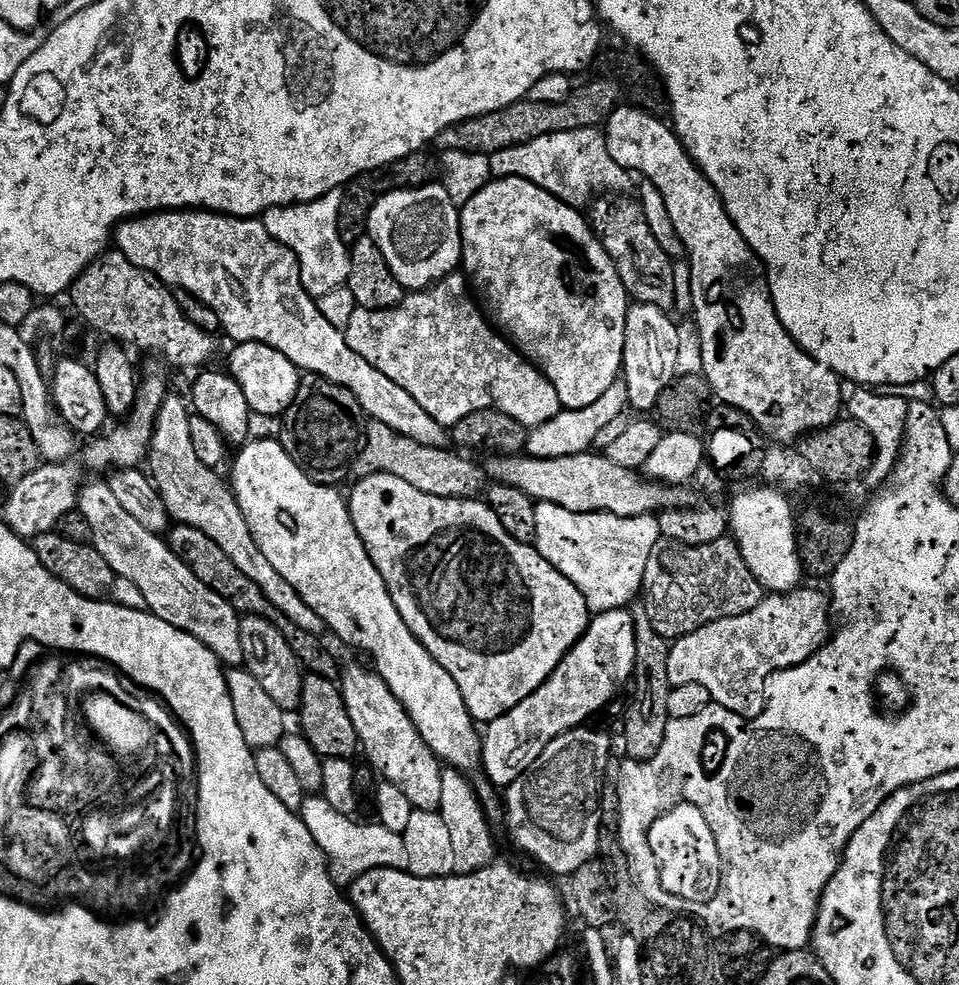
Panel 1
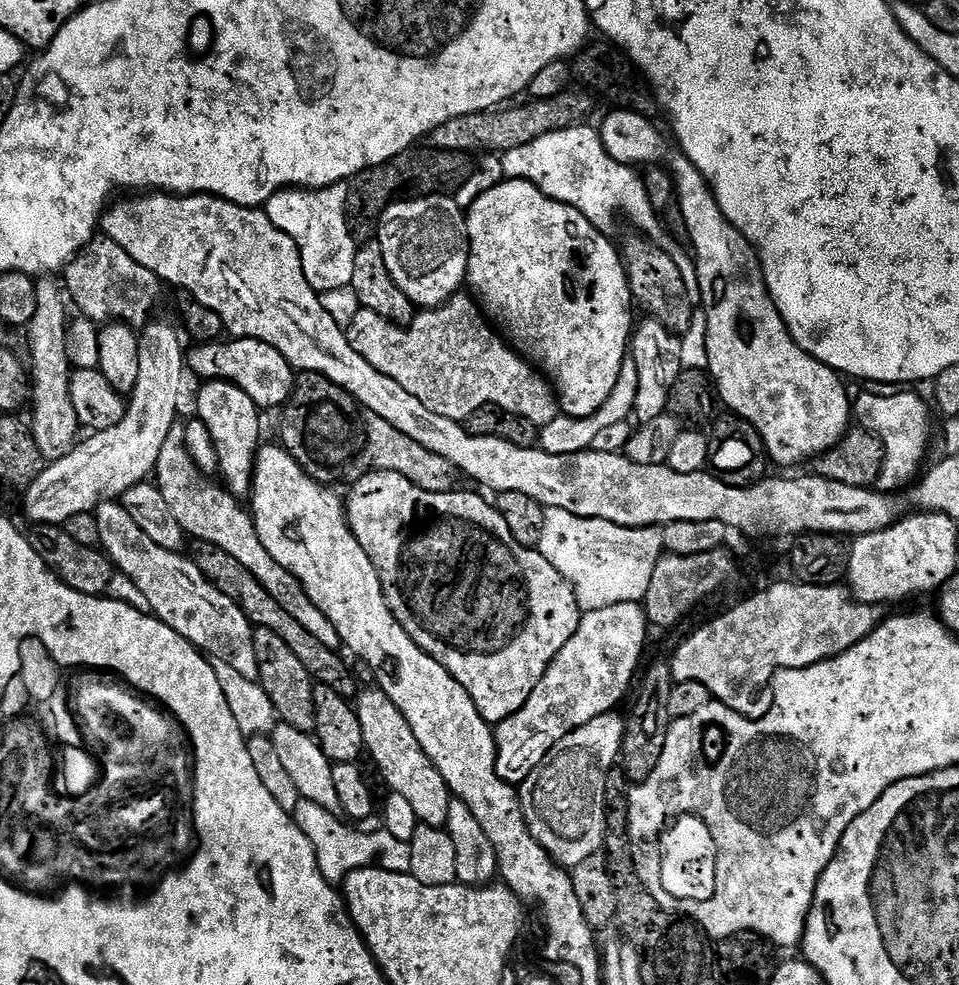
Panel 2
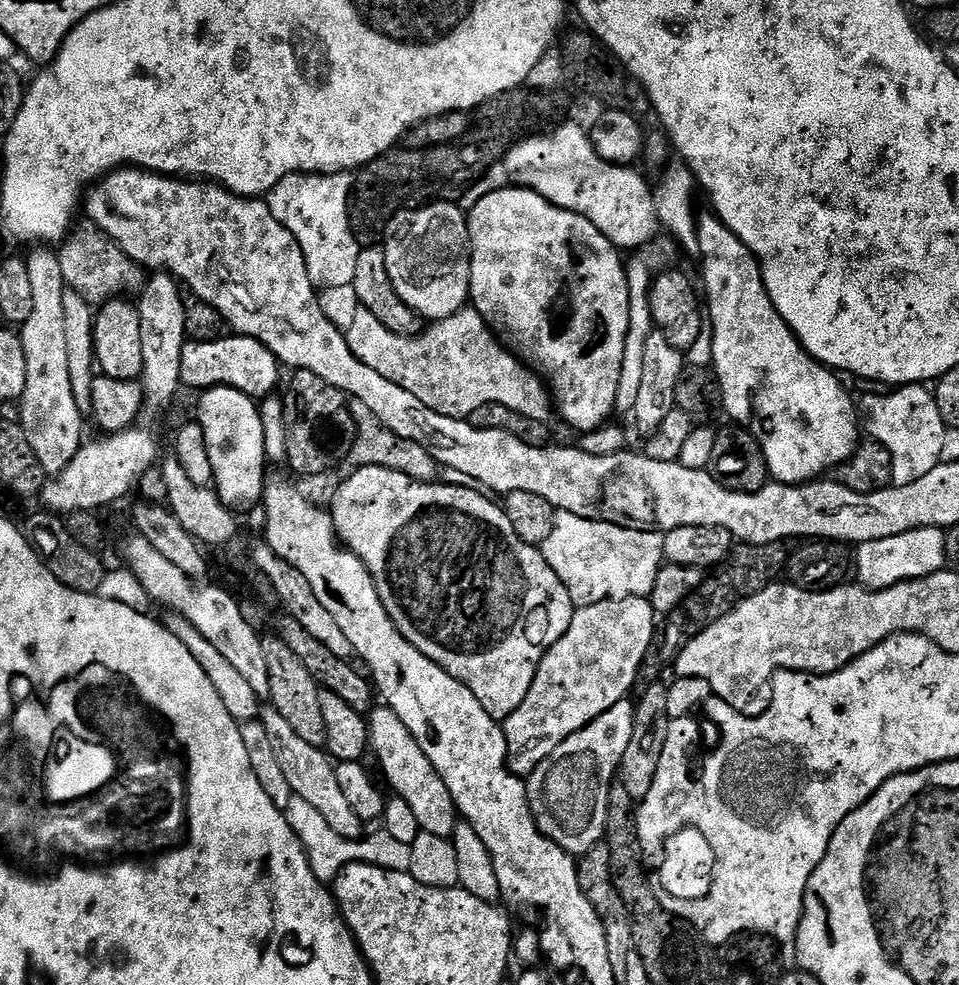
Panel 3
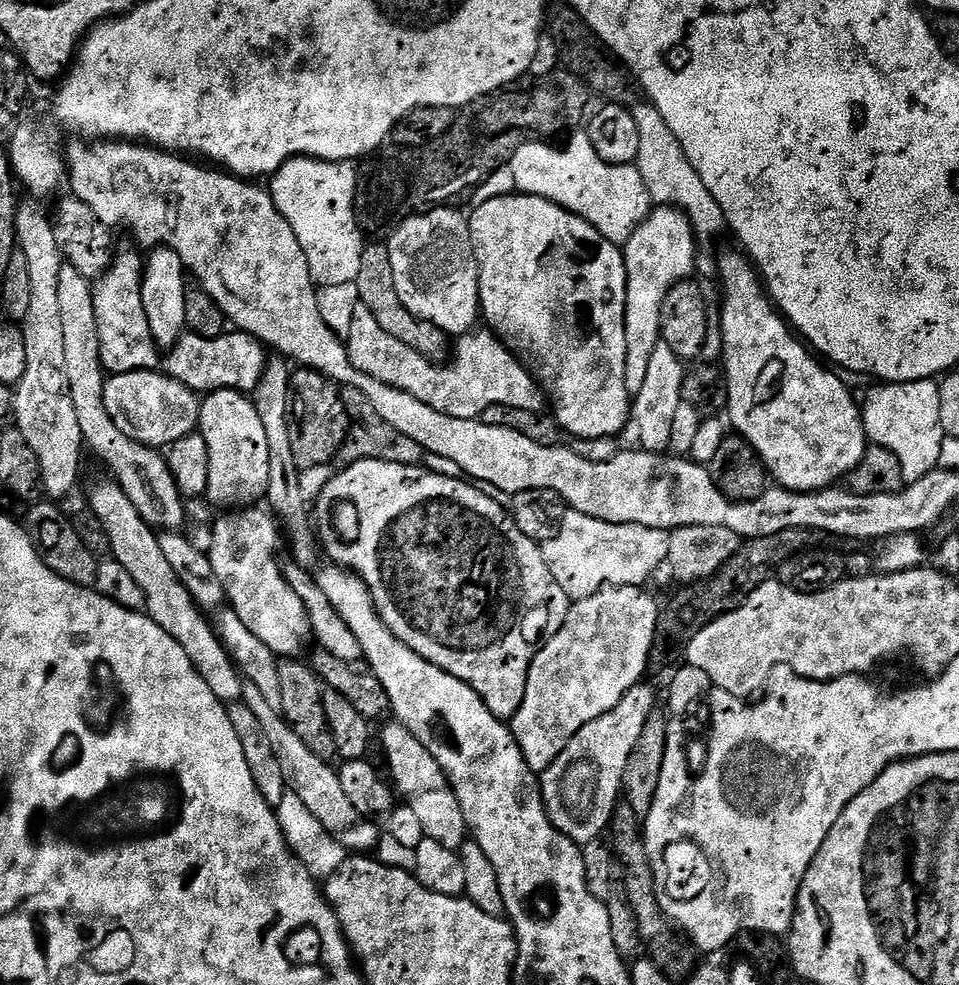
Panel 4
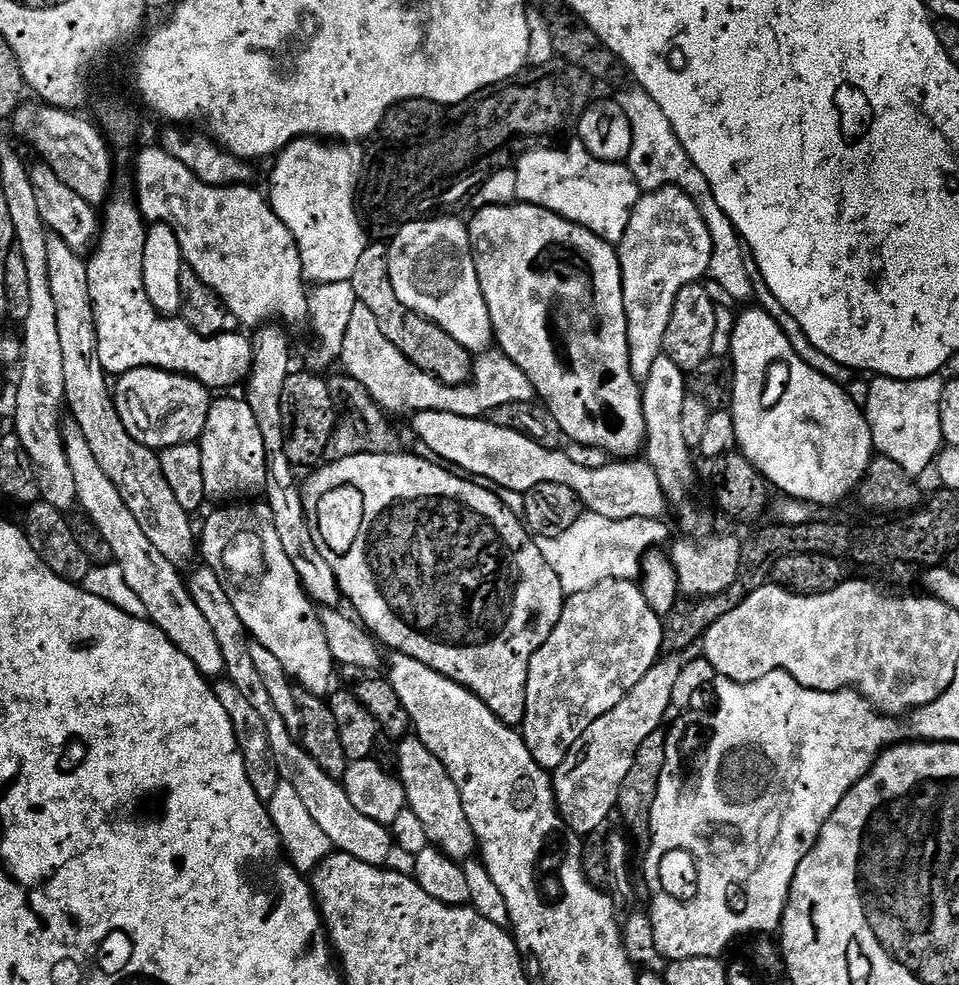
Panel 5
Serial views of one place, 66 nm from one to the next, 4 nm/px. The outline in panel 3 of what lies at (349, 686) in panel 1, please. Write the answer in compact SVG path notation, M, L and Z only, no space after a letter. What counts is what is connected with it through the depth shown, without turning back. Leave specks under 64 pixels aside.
M387 706L373 707L367 717L368 739L371 751L376 752L380 764L384 767L384 776L388 784L393 788L395 795L410 806L414 818L418 818L418 826L421 832L426 834L438 834L439 836L451 837L458 823L458 813L454 798L450 798L450 790L446 790L446 782L434 770L430 758L418 746L414 734L406 730L402 718L394 714L394 710Z

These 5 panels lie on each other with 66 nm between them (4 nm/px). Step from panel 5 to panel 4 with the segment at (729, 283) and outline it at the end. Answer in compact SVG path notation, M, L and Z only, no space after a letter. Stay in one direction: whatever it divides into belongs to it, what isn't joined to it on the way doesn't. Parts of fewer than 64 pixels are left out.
M640 102L631 109L636 127L636 158L634 166L642 174L642 182L646 182L646 190L650 194L653 205L679 208L692 223L695 231L697 258L695 273L700 277L714 276L718 270L718 258L713 254L713 246L706 242L714 242L725 231L726 221L722 214L722 206L714 202L714 194L706 190L702 178L698 178L698 170L690 166L690 158L686 158L686 150L674 138L674 130L666 126L666 118L658 114L651 102Z

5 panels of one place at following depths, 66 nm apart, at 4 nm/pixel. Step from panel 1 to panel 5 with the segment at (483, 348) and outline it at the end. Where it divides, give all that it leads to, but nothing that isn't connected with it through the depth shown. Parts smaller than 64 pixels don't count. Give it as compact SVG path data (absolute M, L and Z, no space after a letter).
M357 303L354 314L350 318L350 326L346 329L346 342L342 342L342 350L338 357L339 363L344 363L343 371L352 376L366 390L370 390L370 398L385 413L408 412L449 412L459 416L483 417L490 414L498 406L506 406L510 402L529 403L534 393L530 378L522 374L522 370L514 361L503 354L484 354L475 361L472 379L469 383L459 384L451 388L438 378L418 370L386 334L378 327L374 313L365 304Z

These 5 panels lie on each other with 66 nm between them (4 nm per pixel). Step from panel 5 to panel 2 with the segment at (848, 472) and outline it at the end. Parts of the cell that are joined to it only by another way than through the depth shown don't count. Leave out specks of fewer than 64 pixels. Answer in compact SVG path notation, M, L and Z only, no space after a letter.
M677 155L677 160L670 165L670 172L674 177L675 195L680 198L680 216L684 219L684 228L688 231L688 240L692 243L692 252L696 255L696 284L700 287L699 303L706 310L707 330L706 330L706 350L709 352L709 364L707 371L710 373L715 391L724 399L724 404L729 413L742 417L746 422L750 422L754 426L754 430L758 430L758 434L762 438L762 442L768 451L768 459L773 465L776 464L800 464L803 460L809 462L815 461L824 452L829 452L831 448L836 447L840 443L840 439L848 433L850 425L854 420L854 404L848 400L848 392L844 389L845 381L842 379L841 373L835 372L832 368L827 368L821 360L815 360L806 350L802 350L798 346L798 342L788 333L788 328L784 325L784 320L780 317L780 311L776 309L776 303L770 298L768 287L764 281L764 265L760 263L760 256L757 254L752 243L743 236L739 230L729 222L726 214L722 214L722 210L718 206L716 196L712 192L712 188L708 185L704 175L688 161L684 155Z

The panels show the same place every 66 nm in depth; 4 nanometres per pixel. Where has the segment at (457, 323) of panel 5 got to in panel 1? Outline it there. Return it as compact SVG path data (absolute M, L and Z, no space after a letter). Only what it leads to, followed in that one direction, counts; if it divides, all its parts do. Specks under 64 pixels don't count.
M440 182L384 193L370 210L366 232L382 250L394 278L405 290L423 290L439 284L461 267L464 258L460 208L448 200L447 190Z

